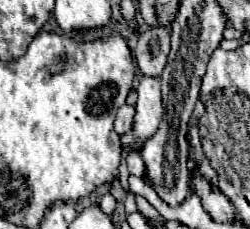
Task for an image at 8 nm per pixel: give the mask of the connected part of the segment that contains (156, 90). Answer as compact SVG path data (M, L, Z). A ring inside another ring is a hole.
M141 77L137 87L139 99L135 105L135 121L131 131L123 133L121 139L121 153L127 155L131 151L141 151L145 141L157 131L161 117L163 117L163 103L161 103L161 81L155 77Z

